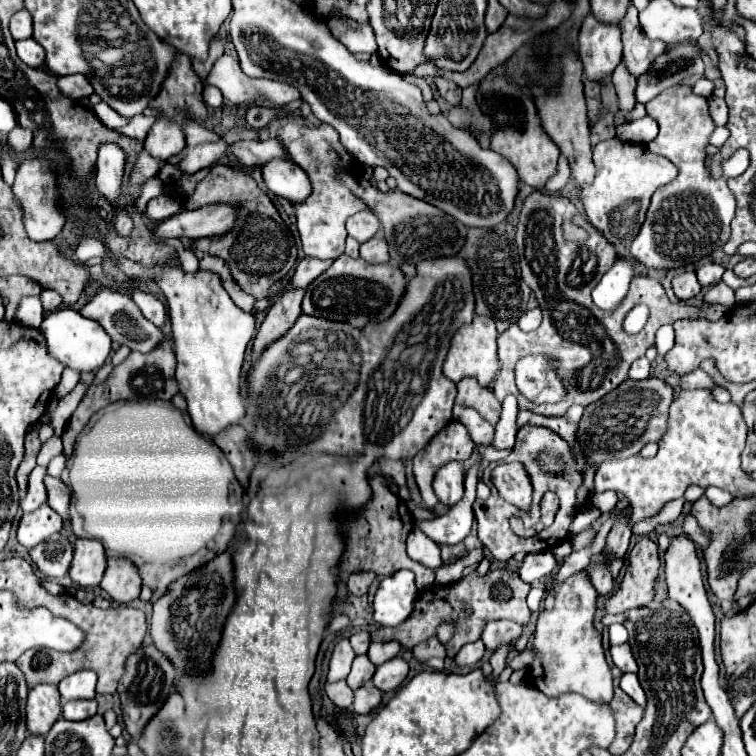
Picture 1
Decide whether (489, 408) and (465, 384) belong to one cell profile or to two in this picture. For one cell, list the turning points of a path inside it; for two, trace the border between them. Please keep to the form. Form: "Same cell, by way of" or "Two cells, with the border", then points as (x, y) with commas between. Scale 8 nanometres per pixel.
Same cell, by way of (478, 399), (473, 388)

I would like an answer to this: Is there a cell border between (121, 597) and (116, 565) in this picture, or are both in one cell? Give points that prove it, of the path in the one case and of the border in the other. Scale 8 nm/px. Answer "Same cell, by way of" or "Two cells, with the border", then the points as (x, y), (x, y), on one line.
Same cell, by way of (122, 580)

